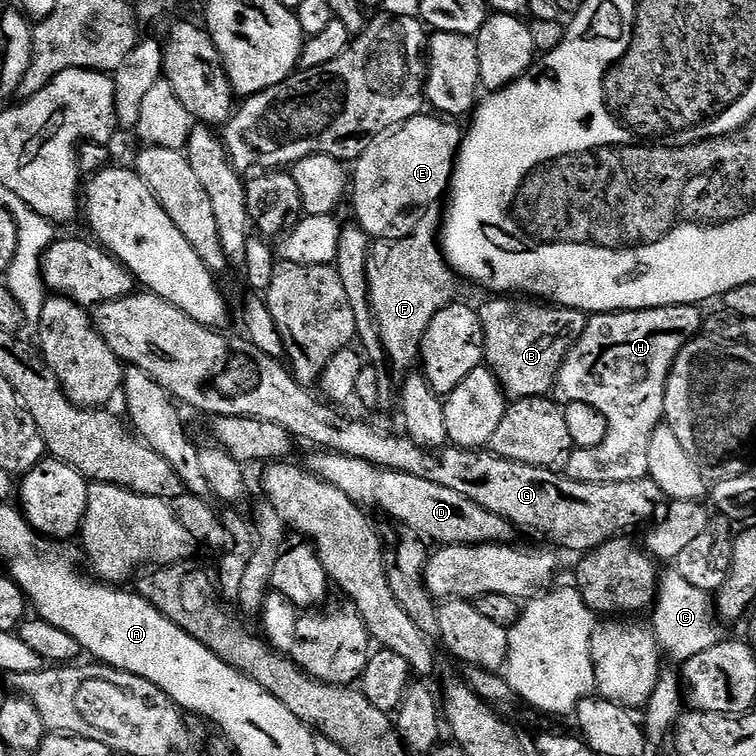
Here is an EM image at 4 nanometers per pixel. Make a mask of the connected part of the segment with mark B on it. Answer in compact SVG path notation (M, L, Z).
M492 298L489 304L479 305L480 321L484 327L484 358L487 367L504 387L504 395L512 400L548 396L556 387L560 368L570 350L582 338L588 316L576 308L562 308L547 302L533 302L528 298Z

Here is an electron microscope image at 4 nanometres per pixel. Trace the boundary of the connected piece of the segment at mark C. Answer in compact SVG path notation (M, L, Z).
M675 570L668 572L661 577L656 603L652 610L654 618L650 620L650 624L663 653L667 657L669 655L677 664L683 664L695 655L702 654L703 650L718 644L722 633L712 622L714 616L709 595L690 585L690 582Z

